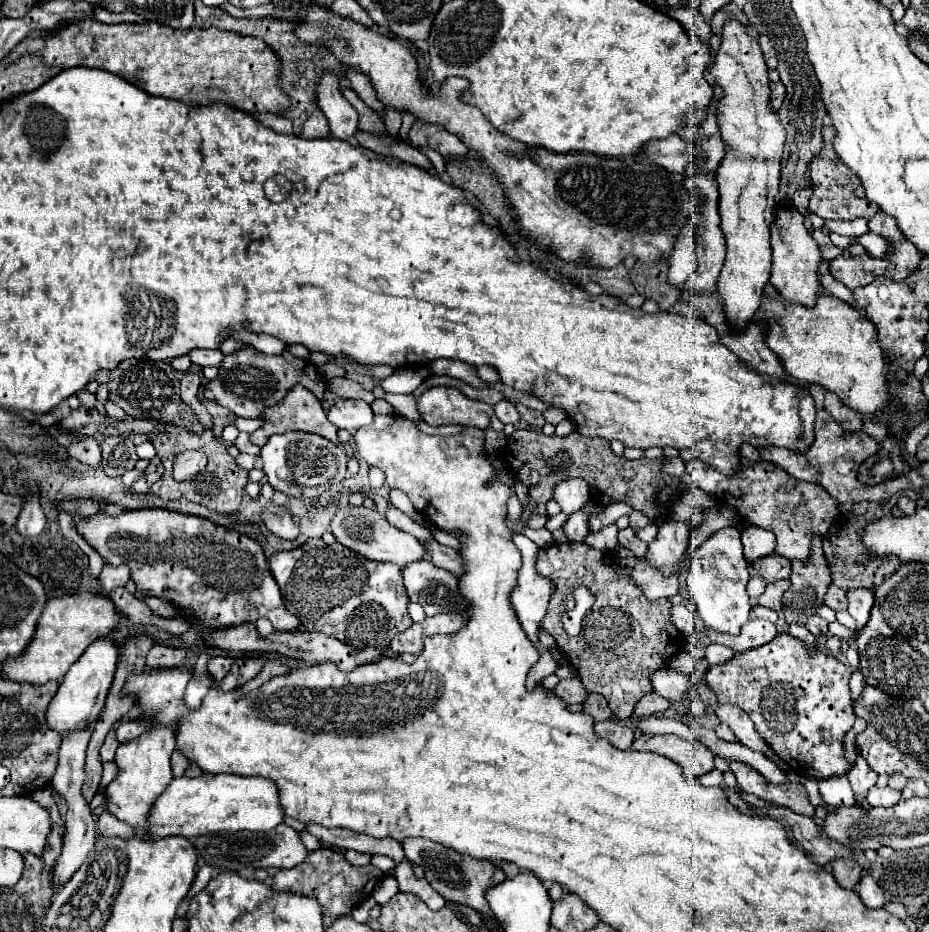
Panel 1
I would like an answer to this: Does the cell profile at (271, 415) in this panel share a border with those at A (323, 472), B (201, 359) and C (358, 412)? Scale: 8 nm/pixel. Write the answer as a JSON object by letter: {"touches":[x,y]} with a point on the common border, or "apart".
{"A":{"touches":[303,432]},"B":"apart","C":{"touches":[330,421]}}

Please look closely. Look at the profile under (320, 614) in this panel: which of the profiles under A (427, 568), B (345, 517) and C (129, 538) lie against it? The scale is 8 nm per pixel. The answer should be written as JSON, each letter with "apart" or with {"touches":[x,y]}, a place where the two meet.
{"A":{"touches":[404,585]},"B":{"touches":[367,557]},"C":{"touches":[281,594]}}

